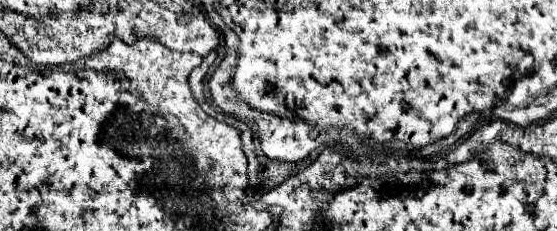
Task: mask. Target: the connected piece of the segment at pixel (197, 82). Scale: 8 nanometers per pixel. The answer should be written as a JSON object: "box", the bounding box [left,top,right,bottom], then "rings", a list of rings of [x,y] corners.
{"box":[189,51,217,109],"rings":[[[211,51],[205,59],[203,59],[203,63],[197,67],[197,69],[193,69],[193,73],[189,75],[189,85],[191,85],[191,91],[193,91],[193,95],[195,95],[195,99],[199,101],[199,105],[205,109],[207,107],[207,99],[205,99],[205,75],[209,73],[209,67],[211,67],[211,63],[215,63],[215,59],[217,59],[217,51]]]}

